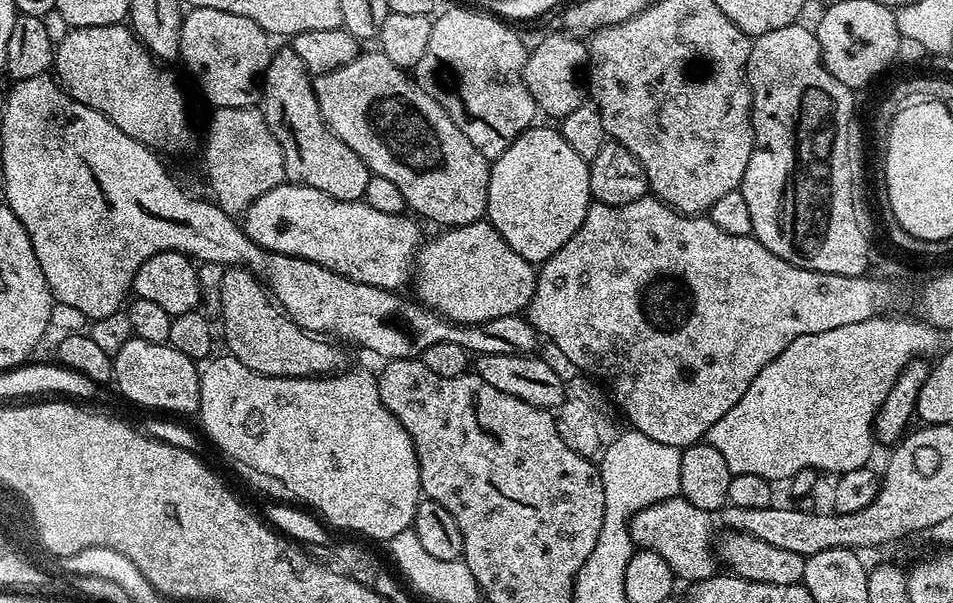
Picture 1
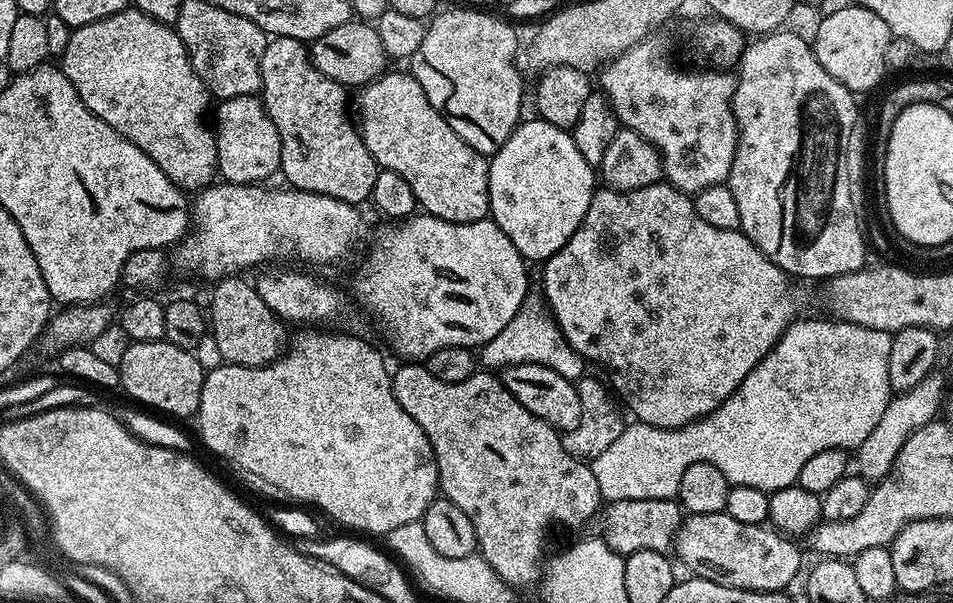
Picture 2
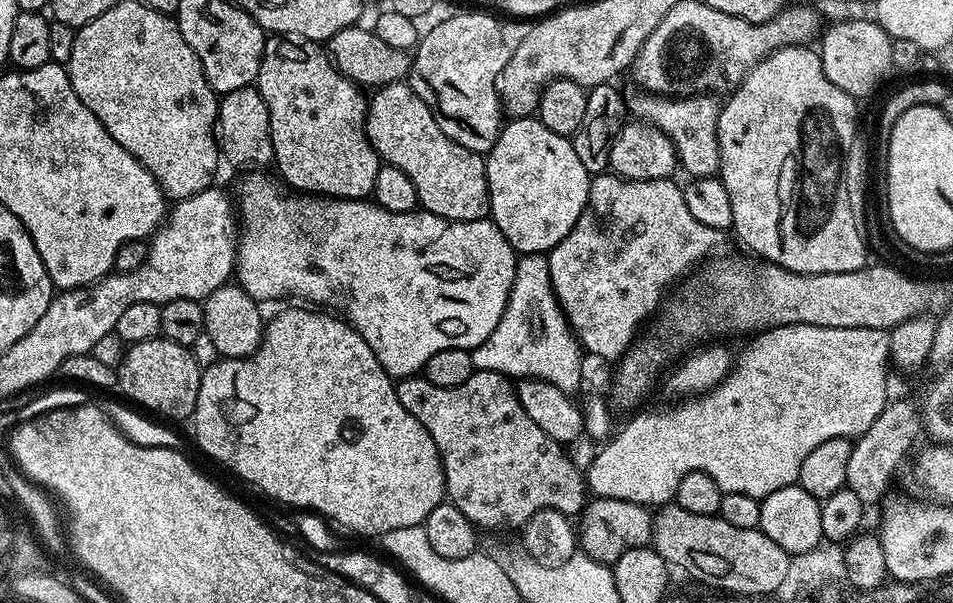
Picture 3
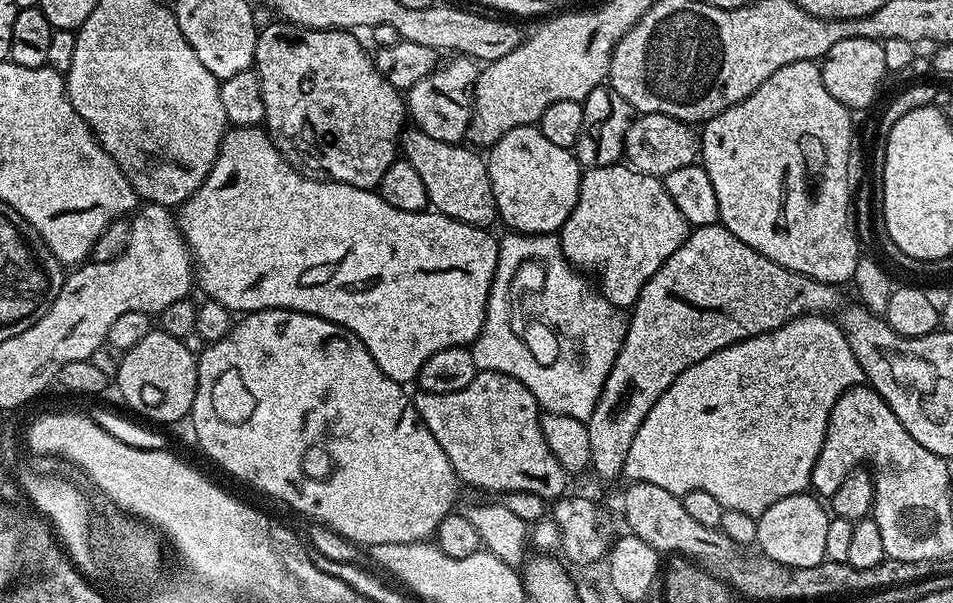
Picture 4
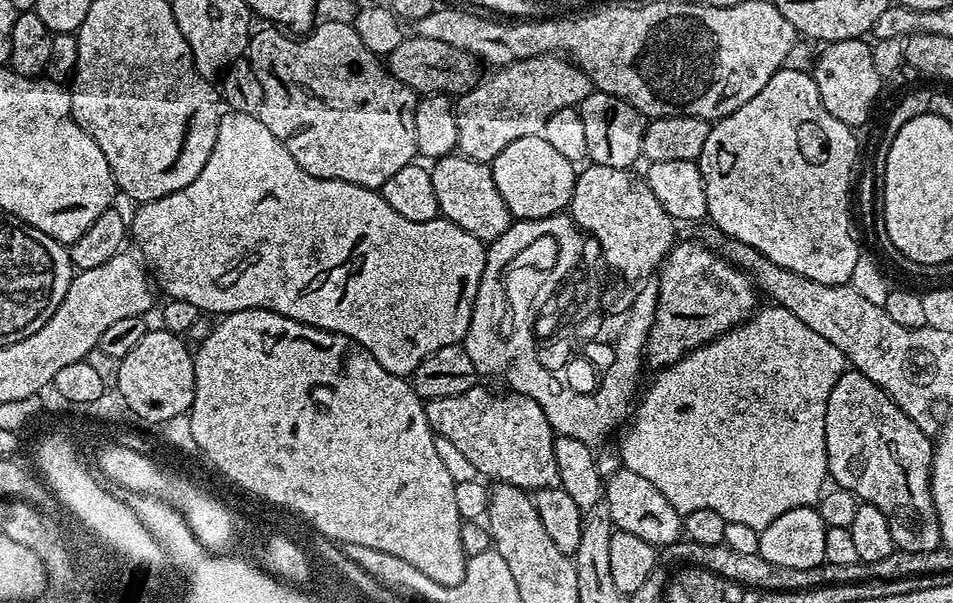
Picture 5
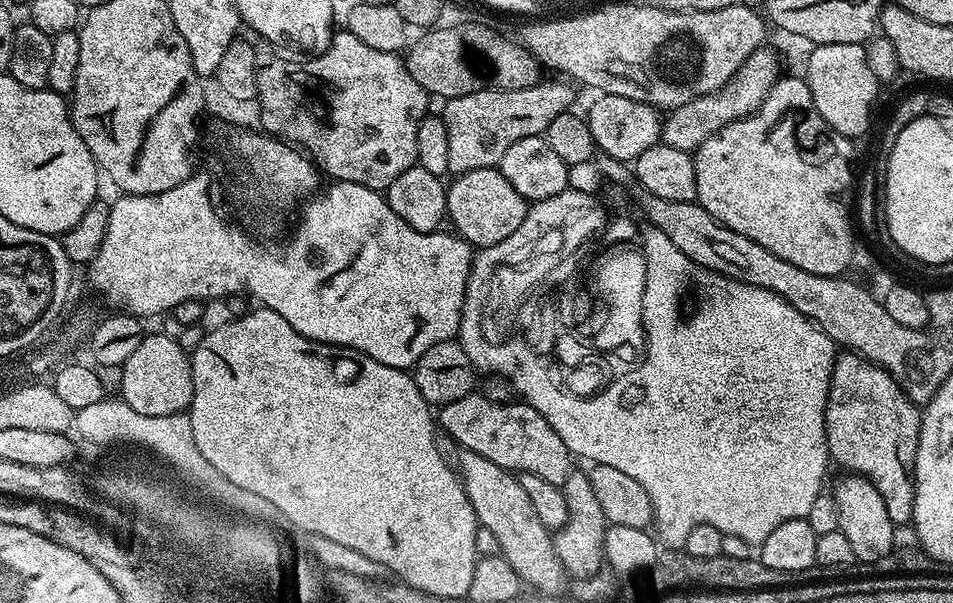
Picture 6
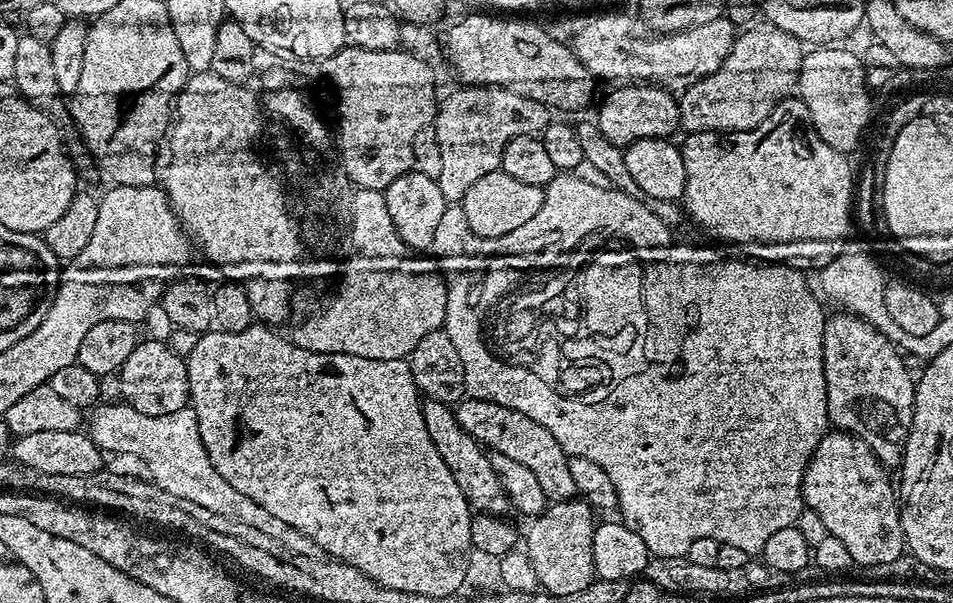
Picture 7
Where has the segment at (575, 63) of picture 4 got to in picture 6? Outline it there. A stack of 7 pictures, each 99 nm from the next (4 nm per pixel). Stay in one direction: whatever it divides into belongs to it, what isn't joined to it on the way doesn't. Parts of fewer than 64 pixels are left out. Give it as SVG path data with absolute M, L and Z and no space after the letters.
M544 78L539 84L514 90L487 88L447 101L443 105L445 108L442 109L442 115L446 122L446 138L450 138L448 172L459 174L497 167L502 154L506 154L514 142L543 134L550 122L558 118L558 114L573 107L573 85L560 80Z

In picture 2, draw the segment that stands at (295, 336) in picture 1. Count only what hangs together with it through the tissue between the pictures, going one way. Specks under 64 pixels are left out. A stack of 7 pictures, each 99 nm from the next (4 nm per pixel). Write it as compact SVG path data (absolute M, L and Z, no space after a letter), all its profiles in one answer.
M239 275L225 276L213 287L216 289L212 292L212 312L210 308L210 340L216 343L216 352L223 363L262 368L285 351L286 324L272 313L266 302L262 302L249 281L247 284L240 279Z

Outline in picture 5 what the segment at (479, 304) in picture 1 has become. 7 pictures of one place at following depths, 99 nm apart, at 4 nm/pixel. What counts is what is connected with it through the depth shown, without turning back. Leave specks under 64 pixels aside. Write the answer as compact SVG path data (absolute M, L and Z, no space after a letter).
M225 111L218 122L218 138L214 142L214 150L210 158L206 158L206 166L202 166L202 174L190 182L182 190L174 190L174 194L166 194L157 200L145 200L133 216L130 216L130 236L140 249L139 255L143 263L154 273L154 284L165 292L168 300L191 302L198 306L201 314L227 314L241 312L251 308L261 308L282 314L286 318L294 318L294 322L309 324L327 332L337 332L354 342L358 342L390 374L411 377L412 371L421 364L434 350L442 346L460 344L464 335L470 330L470 318L474 314L474 298L478 294L478 286L482 282L482 270L486 266L485 241L474 238L466 230L462 230L454 222L437 218L430 222L410 222L410 218L402 218L394 206L384 201L379 191L363 188L341 180L323 180L298 166L278 138L266 130L259 115L251 112Z

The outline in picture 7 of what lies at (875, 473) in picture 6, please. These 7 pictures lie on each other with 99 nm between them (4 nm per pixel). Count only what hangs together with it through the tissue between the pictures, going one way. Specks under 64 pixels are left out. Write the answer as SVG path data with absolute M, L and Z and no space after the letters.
M845 310L838 312L837 316L829 315L825 319L822 334L829 425L866 442L885 468L899 469L912 425L916 393L914 372L912 376L904 365L901 351L874 326Z

